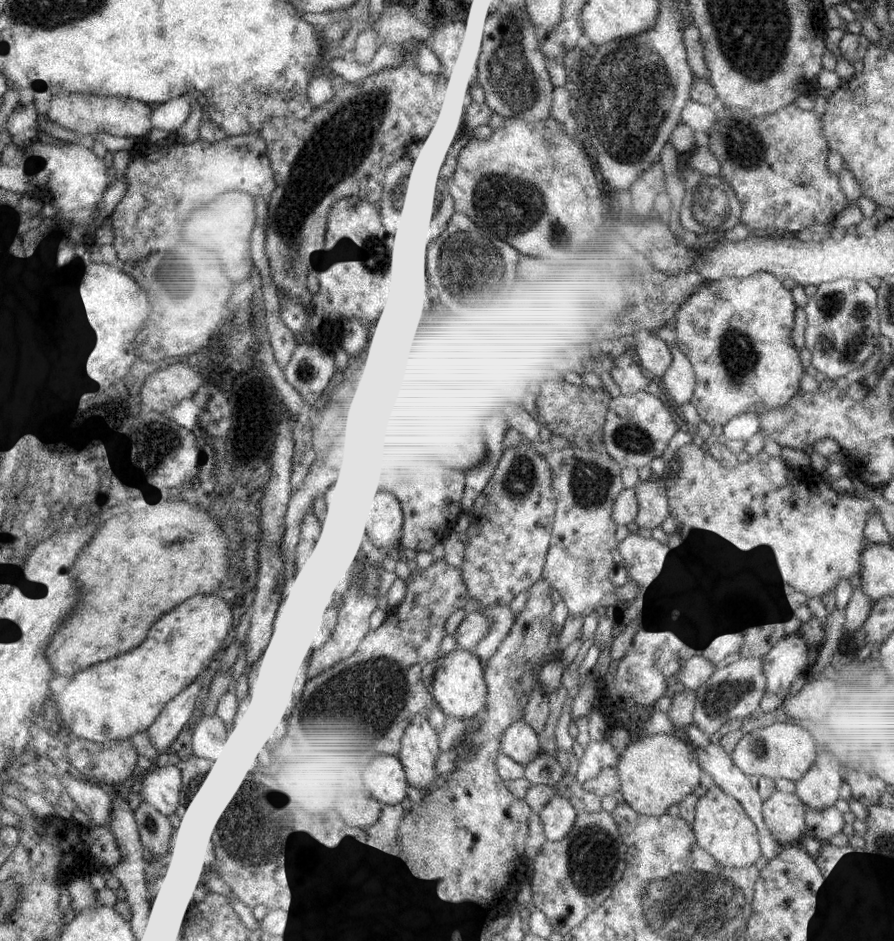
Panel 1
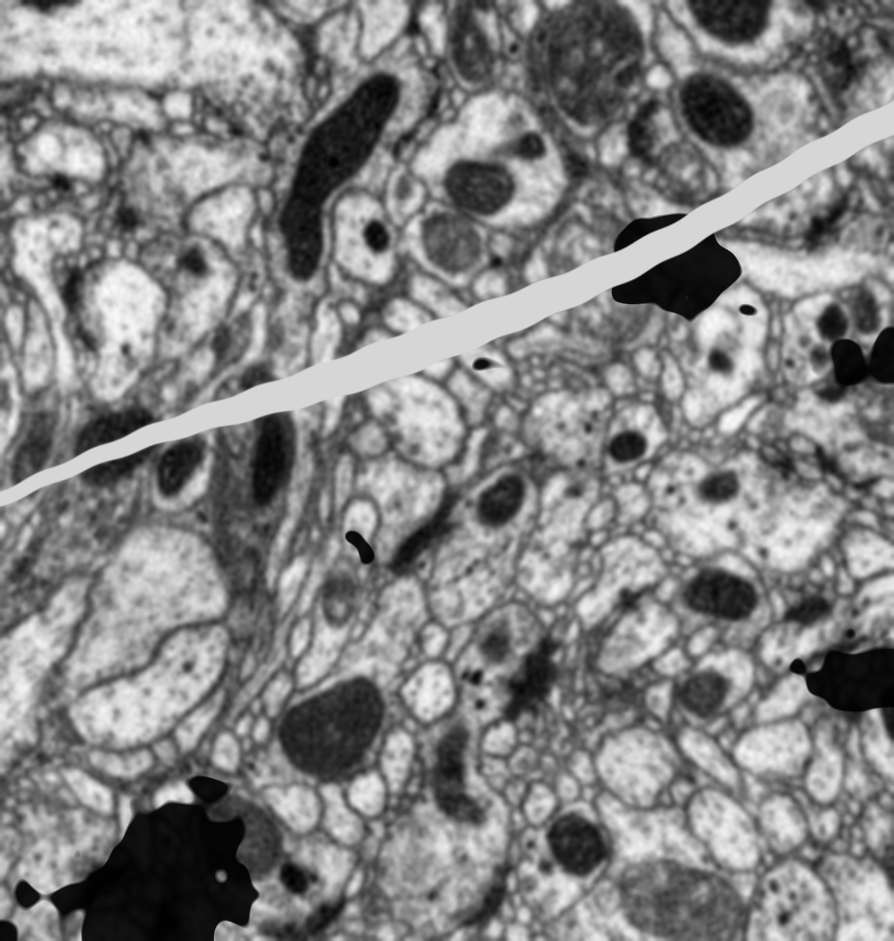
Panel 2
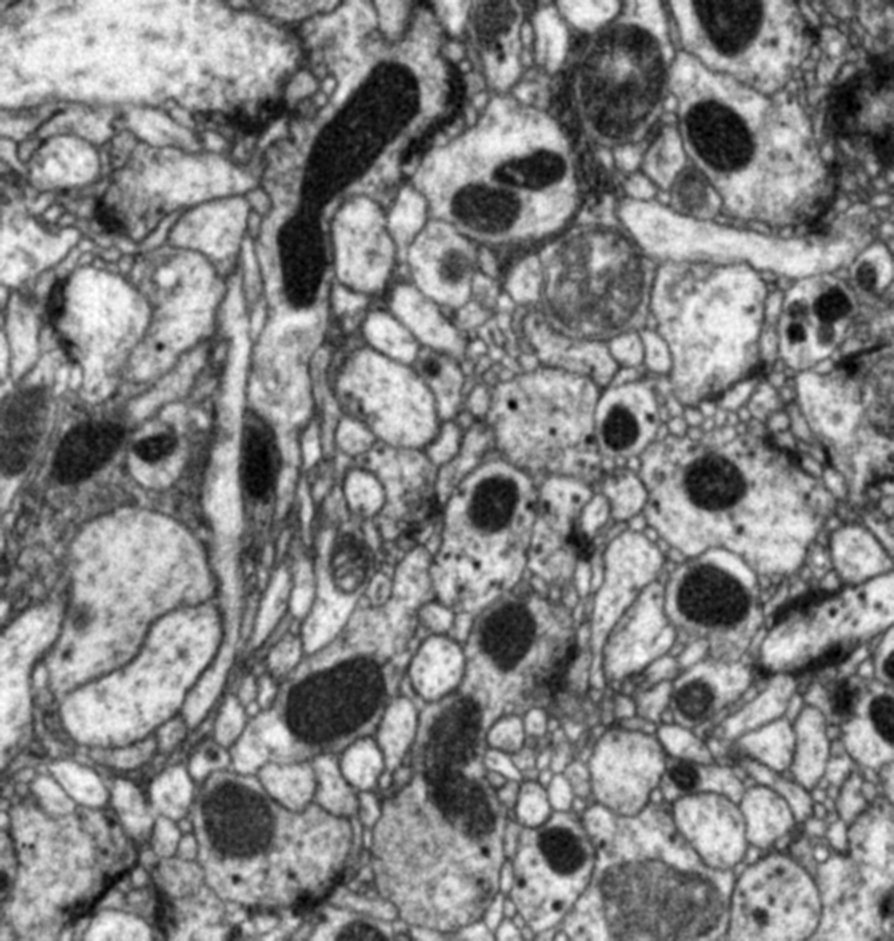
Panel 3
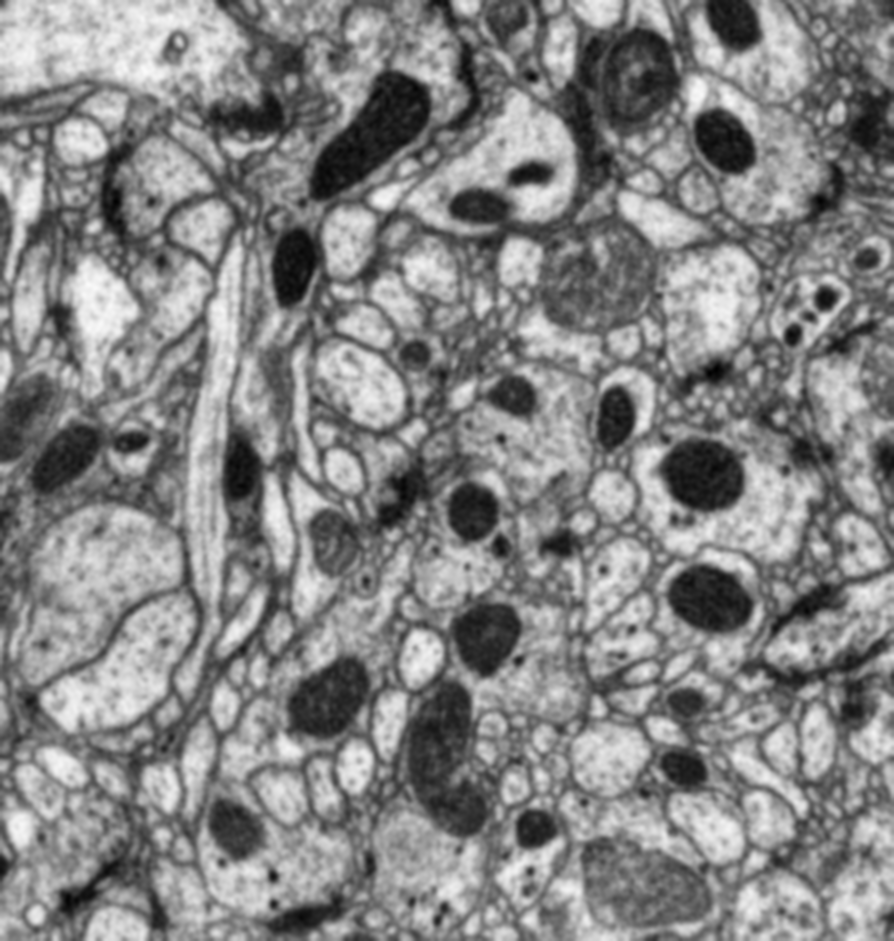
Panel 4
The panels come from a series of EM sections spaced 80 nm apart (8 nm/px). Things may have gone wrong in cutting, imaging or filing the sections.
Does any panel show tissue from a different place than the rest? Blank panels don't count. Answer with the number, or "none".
none

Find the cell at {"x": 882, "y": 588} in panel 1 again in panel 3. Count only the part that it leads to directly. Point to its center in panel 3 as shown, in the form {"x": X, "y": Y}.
{"x": 855, "y": 555}

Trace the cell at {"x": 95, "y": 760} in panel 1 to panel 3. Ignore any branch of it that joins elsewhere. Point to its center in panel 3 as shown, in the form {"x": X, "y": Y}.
{"x": 126, "y": 759}

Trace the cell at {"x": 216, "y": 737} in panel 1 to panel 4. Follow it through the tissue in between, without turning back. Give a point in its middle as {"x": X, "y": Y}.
{"x": 226, "y": 701}

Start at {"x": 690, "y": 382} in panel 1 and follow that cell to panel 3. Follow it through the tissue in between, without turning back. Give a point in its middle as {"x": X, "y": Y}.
{"x": 656, "y": 357}

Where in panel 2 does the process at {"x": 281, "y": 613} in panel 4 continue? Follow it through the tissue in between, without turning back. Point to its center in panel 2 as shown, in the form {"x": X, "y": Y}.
{"x": 277, "y": 693}

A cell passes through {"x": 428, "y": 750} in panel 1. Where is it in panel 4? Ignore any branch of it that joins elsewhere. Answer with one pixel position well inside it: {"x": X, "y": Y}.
{"x": 391, "y": 716}

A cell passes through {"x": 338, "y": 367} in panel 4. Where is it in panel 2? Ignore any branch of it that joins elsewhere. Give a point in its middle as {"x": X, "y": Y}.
{"x": 427, "y": 424}

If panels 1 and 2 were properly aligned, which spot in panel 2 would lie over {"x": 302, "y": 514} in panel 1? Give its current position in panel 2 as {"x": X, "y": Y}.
{"x": 316, "y": 544}

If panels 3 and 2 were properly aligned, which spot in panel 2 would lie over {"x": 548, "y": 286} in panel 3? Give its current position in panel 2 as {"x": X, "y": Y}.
{"x": 550, "y": 266}

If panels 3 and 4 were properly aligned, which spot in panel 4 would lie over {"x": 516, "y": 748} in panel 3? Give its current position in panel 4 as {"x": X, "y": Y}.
{"x": 501, "y": 736}

